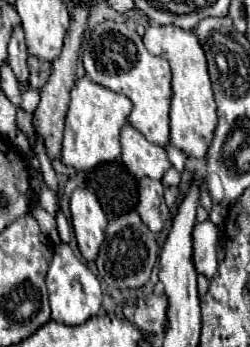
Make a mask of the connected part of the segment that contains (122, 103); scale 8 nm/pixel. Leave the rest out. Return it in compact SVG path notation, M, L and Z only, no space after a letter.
M87 76L77 80L71 90L71 104L65 118L65 136L63 136L63 154L61 162L73 166L75 170L93 170L101 162L111 162L121 156L119 134L127 116L131 112L131 100L123 94L107 90L97 82L91 82Z

